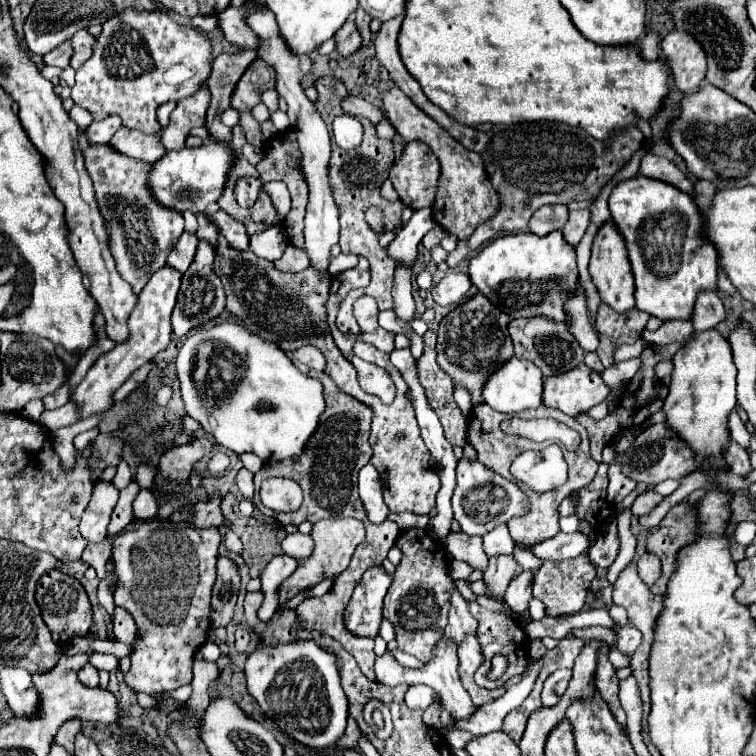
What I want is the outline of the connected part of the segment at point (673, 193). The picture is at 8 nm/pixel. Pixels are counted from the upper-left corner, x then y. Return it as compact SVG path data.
M637 176L631 180L623 180L613 188L609 196L609 210L615 226L627 242L629 260L635 276L637 308L661 320L689 320L697 292L717 288L717 252L713 250L713 244L709 244L709 240L705 238L705 222L693 196L681 192L673 184L647 176Z

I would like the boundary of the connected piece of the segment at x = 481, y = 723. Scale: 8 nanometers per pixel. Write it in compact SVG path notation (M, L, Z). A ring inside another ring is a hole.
M536 660L531 668L531 672L515 686L511 686L513 690L507 690L501 698L493 700L493 702L487 702L483 706L479 706L471 718L467 720L453 720L453 726L461 732L471 732L471 736L479 736L479 734L487 734L487 732L493 732L493 730L501 730L501 724L503 724L503 718L519 708L523 704L523 700L527 698L533 684L535 684L535 678L539 675L542 663Z

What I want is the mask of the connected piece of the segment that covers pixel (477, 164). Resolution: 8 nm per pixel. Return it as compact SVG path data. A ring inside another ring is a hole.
M391 88L389 92L383 94L383 108L389 122L393 124L397 134L403 138L403 142L421 140L437 156L441 164L441 176L437 182L437 196L431 206L433 220L447 234L457 236L457 240L467 240L477 228L477 224L481 224L481 220L489 220L489 216L493 216L493 212L499 206L497 194L489 184L481 156L477 156L475 152L469 152L457 140L453 140L437 122L433 122L423 110L419 110L409 100L409 96L405 96L399 88Z

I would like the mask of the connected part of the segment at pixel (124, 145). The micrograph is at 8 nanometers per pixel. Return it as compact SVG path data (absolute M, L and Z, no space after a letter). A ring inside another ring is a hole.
M121 126L119 132L109 140L117 150L125 152L127 156L133 156L137 160L145 160L149 164L155 164L165 156L165 146L161 142L159 134L147 134L143 130L125 128Z

